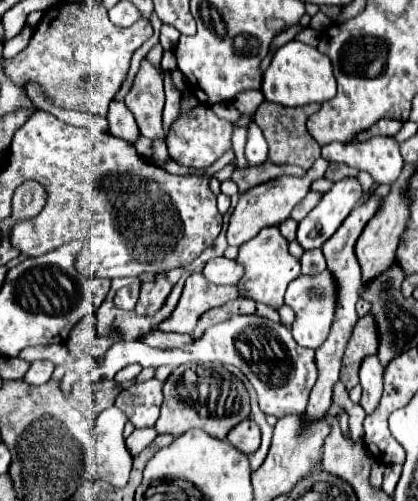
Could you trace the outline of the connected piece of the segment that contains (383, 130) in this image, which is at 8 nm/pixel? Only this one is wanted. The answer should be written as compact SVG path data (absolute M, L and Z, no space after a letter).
M381 119L381 121L377 121L375 125L371 125L369 129L357 133L355 141L357 141L357 139L367 139L367 137L373 137L373 135L395 135L399 129L401 129L401 123L399 123L399 121Z

